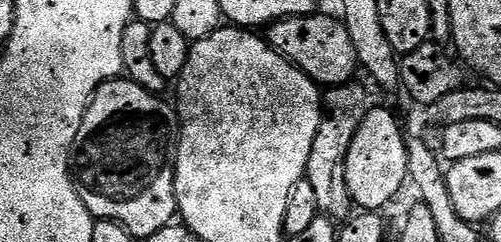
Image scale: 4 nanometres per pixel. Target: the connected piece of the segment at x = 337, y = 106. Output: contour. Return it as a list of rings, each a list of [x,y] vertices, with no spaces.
[[[344,83],[340,87],[329,87],[323,92],[318,133],[310,149],[306,177],[310,185],[314,185],[321,212],[333,221],[347,220],[354,211],[352,194],[346,183],[346,153],[350,153],[350,141],[354,141],[354,133],[358,133],[358,125],[362,125],[370,109],[368,91],[359,87],[358,83]]]

